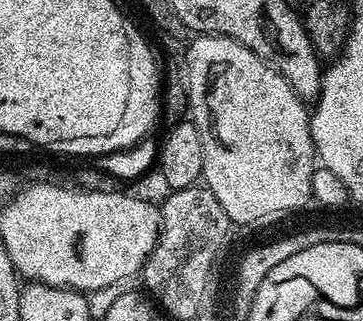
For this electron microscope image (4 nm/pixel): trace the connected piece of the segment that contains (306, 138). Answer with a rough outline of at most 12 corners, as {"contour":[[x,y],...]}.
{"contour":[[188,42],[190,118],[229,223],[312,202],[310,110],[250,48]]}

